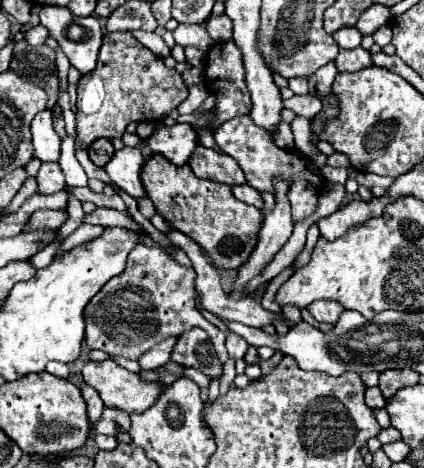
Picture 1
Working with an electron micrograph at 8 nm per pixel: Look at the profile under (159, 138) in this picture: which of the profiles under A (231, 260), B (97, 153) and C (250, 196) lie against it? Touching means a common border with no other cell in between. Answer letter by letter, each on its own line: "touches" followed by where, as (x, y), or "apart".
A: touches (168, 160)
B: apart
C: apart

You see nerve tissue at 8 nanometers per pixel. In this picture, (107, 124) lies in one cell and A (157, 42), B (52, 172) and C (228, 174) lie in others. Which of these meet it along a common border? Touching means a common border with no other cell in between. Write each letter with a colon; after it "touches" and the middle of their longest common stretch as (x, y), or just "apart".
A: touches (145, 46)
B: apart
C: apart

